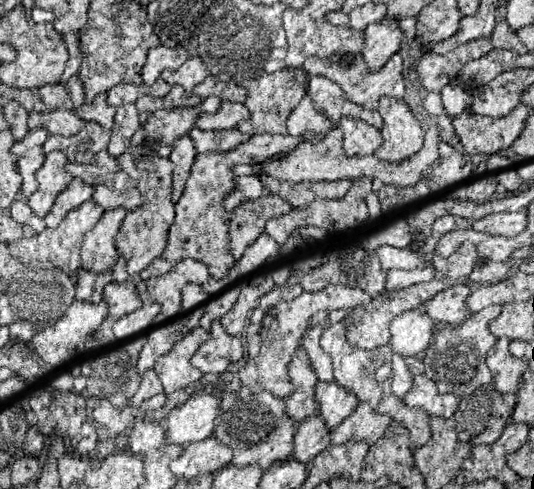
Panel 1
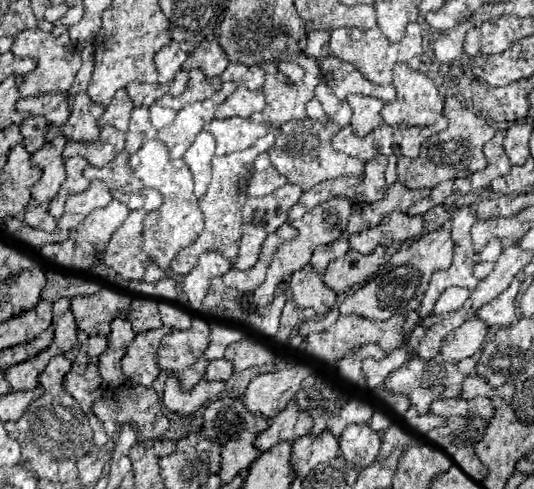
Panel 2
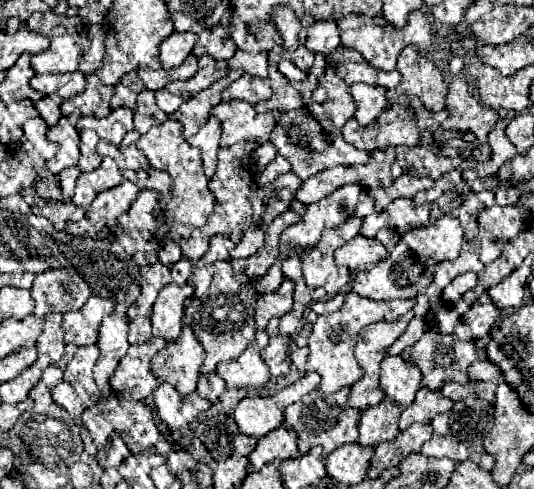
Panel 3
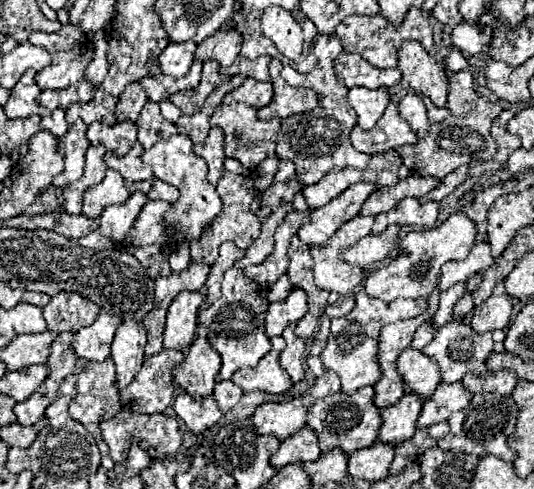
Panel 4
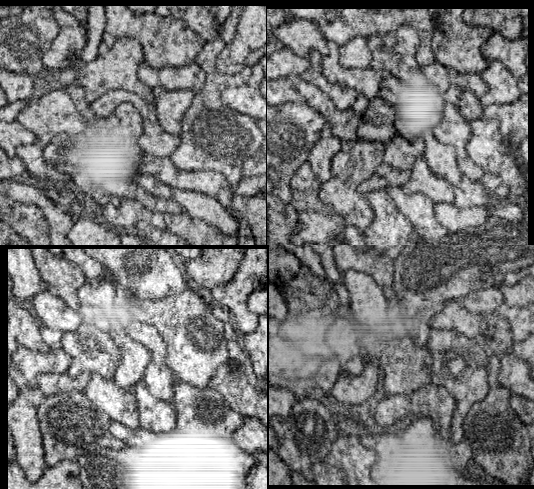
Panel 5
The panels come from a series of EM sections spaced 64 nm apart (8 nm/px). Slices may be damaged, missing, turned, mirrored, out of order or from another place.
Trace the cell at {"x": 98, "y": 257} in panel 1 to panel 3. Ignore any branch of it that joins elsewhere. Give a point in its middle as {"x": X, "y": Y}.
{"x": 136, "y": 231}

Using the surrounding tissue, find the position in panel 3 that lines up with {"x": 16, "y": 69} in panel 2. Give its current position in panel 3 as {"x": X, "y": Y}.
{"x": 27, "y": 50}

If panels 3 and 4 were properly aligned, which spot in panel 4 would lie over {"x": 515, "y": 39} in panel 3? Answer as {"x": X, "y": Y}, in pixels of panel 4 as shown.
{"x": 515, "y": 34}

